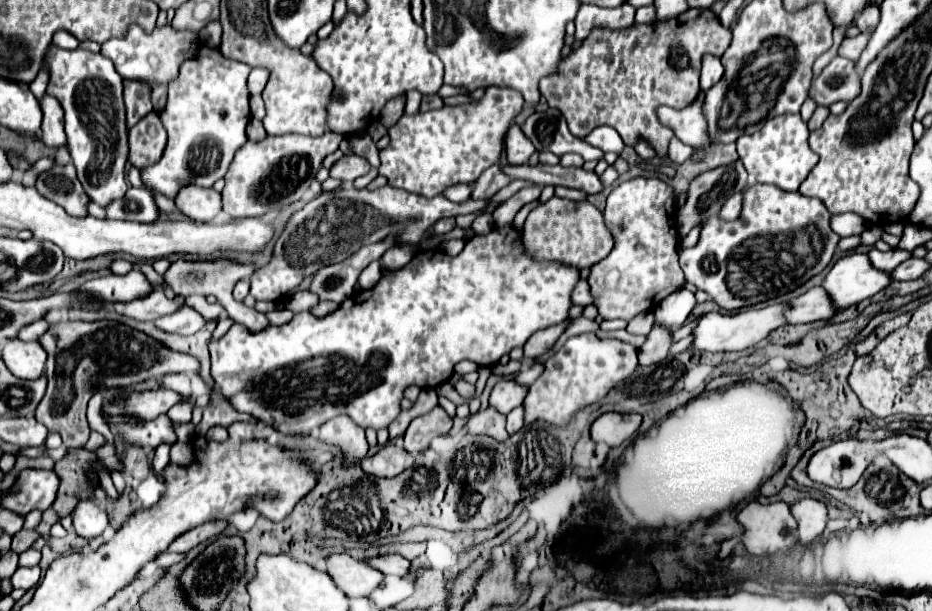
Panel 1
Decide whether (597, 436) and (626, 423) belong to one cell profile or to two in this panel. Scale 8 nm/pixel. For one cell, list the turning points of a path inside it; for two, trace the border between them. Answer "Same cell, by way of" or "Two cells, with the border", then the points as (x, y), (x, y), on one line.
Same cell, by way of (611, 433)

